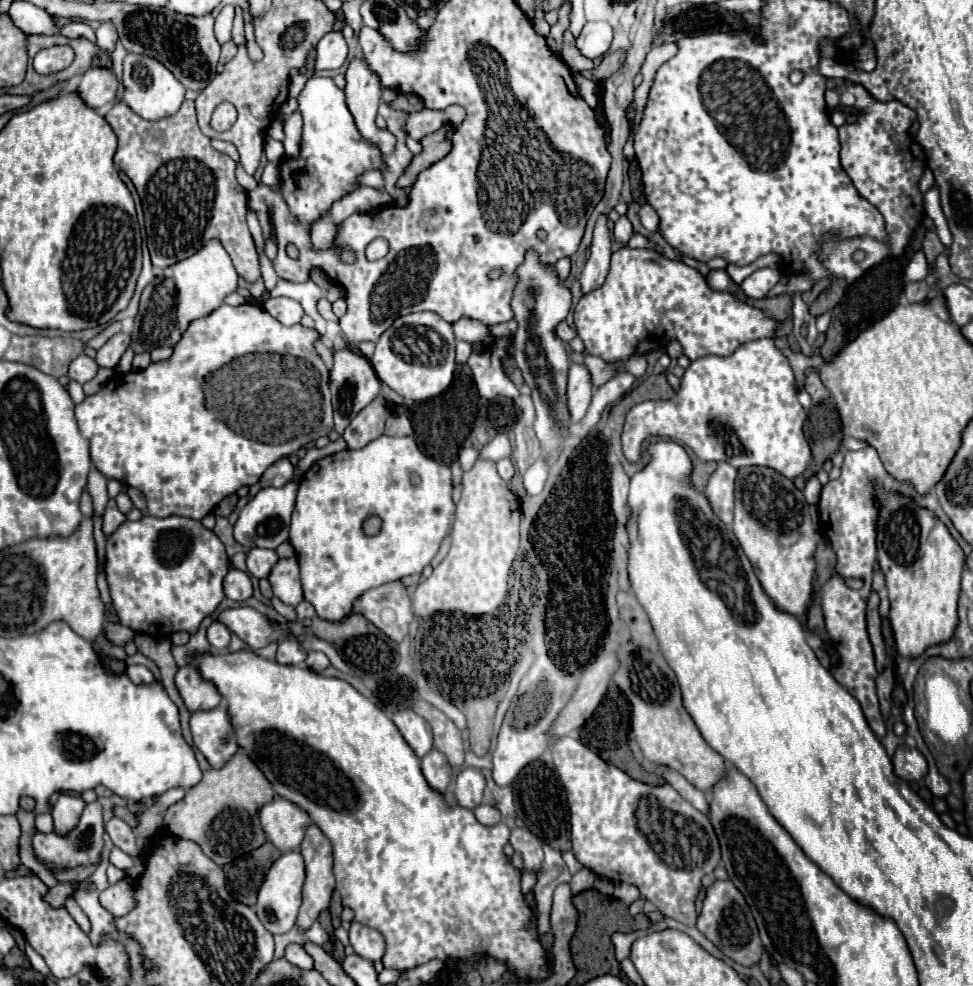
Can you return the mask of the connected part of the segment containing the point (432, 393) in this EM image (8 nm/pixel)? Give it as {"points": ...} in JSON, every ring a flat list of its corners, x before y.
{"points":[[432,311,410,313,396,319,378,339,370,359,382,383,402,395,406,401,426,401,440,395,452,383,456,361,456,337,452,325]]}

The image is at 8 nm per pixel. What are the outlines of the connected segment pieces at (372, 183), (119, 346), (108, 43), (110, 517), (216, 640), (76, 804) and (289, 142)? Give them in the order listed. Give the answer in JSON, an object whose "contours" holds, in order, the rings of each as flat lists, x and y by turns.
{"contours":[[[368,171,360,177,360,183,366,185,366,187,372,187,372,189,378,189,378,191,384,191,384,177,380,171]],[[118,333,114,337,110,337,106,341,104,347,98,349,98,355,96,355,96,363,100,367,106,367,106,369,114,369,120,361,120,357,124,355,124,351,128,349,130,345,130,335,128,333]],[[104,21,98,29,96,29,96,43,100,49,106,51,114,51,114,45,118,41,118,33,116,33,116,25,112,21]],[[110,499,108,505,106,505,106,511,104,511,104,535,112,535,122,523,126,521,126,515,116,507,116,501]],[[214,621,208,627,208,641,216,651,224,651,230,645,230,631,222,623]],[[60,793,54,809,52,809,52,817,54,817,54,829,58,833,68,833,72,827,76,827,82,811,84,811,84,801,78,795,68,795,68,793]],[[295,111,283,121,285,139,283,141,285,155,297,157,300,152,303,120,299,111]]]}

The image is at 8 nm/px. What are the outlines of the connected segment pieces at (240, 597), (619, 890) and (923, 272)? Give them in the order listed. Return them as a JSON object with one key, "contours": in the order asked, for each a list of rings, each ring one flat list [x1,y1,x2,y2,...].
{"contours":[[[230,569,224,577,224,593,228,599,234,601,246,601,248,597,252,597,252,583,248,573,240,569]],[[618,883,618,885,616,885,616,889,614,889,614,897,616,897,616,899,620,899,622,903,626,903,626,905,632,905,632,903,634,903,634,901,638,901,642,895,640,895,640,891,638,891,634,885]],[[918,251,912,257,912,261,908,263,908,267,906,267,906,279,912,281,912,283,916,283,916,281,924,281,926,275,928,275,928,263,926,263,924,253]]]}

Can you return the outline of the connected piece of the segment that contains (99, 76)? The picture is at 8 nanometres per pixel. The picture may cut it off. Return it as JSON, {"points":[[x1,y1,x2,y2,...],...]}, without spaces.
{"points":[[94,67,82,75,82,83,76,91,86,101,86,105,90,105,92,109,100,109,106,103,114,101,118,85,120,81,112,69]]}

